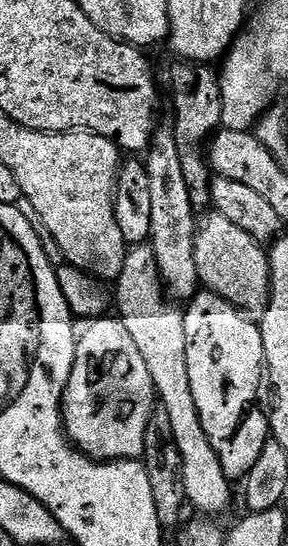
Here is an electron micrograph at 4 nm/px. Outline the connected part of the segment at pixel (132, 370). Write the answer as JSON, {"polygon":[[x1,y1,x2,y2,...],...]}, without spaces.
{"polygon":[[99,318,75,341,75,361,67,389,63,391,63,427,67,439,80,452,92,460,139,460,145,450,145,426,149,426,151,411,157,406,153,378,149,378,149,366,141,358,141,350,133,343,129,330,118,318]]}

